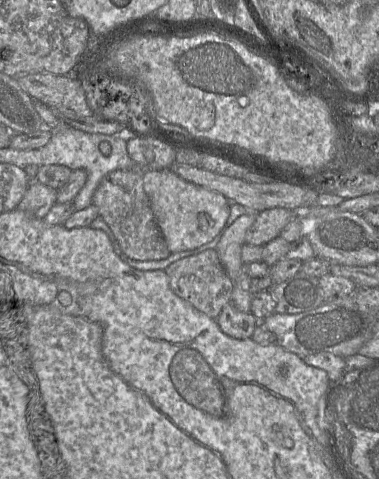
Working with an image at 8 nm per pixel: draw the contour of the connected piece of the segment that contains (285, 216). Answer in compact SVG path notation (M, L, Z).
M270 208L256 215L245 234L245 243L264 246L280 235L282 229L294 218L294 212L286 208Z

